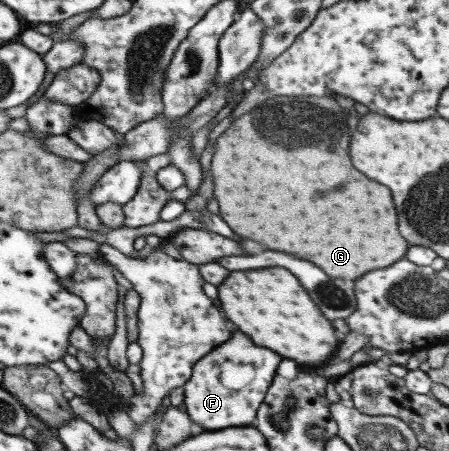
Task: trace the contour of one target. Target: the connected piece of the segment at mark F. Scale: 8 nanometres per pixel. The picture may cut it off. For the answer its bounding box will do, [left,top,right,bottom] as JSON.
[182,331,280,431]

